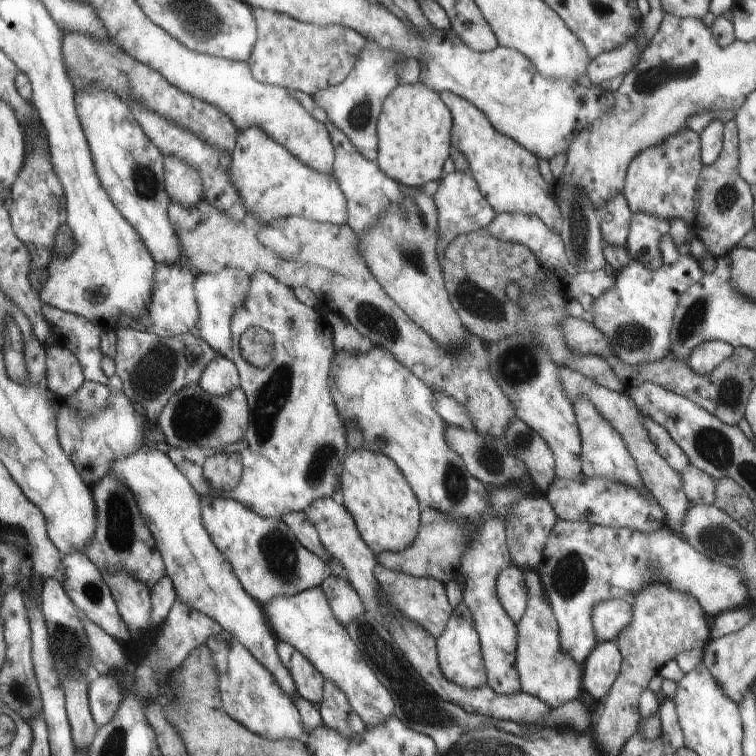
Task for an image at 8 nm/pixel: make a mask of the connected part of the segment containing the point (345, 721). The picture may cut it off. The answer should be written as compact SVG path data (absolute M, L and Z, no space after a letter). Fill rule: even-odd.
M325 680L323 700L317 704L321 710L323 724L339 730L345 736L355 736L365 730L365 722L353 712L345 692L331 680Z

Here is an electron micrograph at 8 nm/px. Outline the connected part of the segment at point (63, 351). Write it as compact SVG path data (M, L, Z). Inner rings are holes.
M61 342L47 346L49 350L49 388L59 396L75 394L83 384L89 382L85 368L71 348L65 348Z

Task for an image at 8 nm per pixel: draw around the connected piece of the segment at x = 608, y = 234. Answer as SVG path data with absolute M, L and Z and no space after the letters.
M623 194L613 198L609 204L599 208L601 214L601 232L607 246L623 248L629 238L631 222L633 222L633 210L629 208Z

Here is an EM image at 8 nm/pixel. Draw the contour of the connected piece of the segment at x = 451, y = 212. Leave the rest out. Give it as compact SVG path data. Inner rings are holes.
M453 172L453 174L443 176L441 182L439 182L437 192L433 194L433 202L437 206L437 222L439 222L437 242L435 242L435 256L437 256L439 266L443 268L445 266L445 248L449 246L449 242L453 238L457 238L459 234L469 234L469 232L487 228L497 214L491 208L491 204L483 198L483 194L477 186L477 180L473 176L469 176L467 172L465 174L463 172Z

